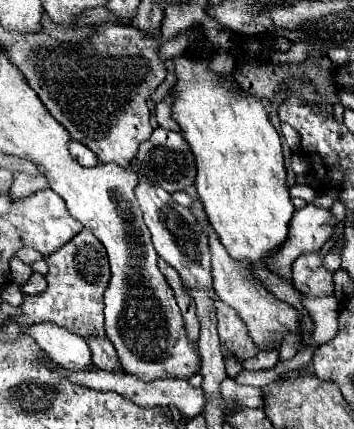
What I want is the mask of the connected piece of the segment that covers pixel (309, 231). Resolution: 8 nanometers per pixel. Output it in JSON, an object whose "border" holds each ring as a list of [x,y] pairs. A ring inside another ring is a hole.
{"border":[[[306,204],[304,208],[294,212],[294,220],[290,220],[290,240],[286,248],[274,260],[272,272],[282,278],[292,276],[294,260],[304,252],[316,252],[324,246],[326,240],[334,236],[338,220],[332,216],[330,208],[318,208],[314,204]]]}

